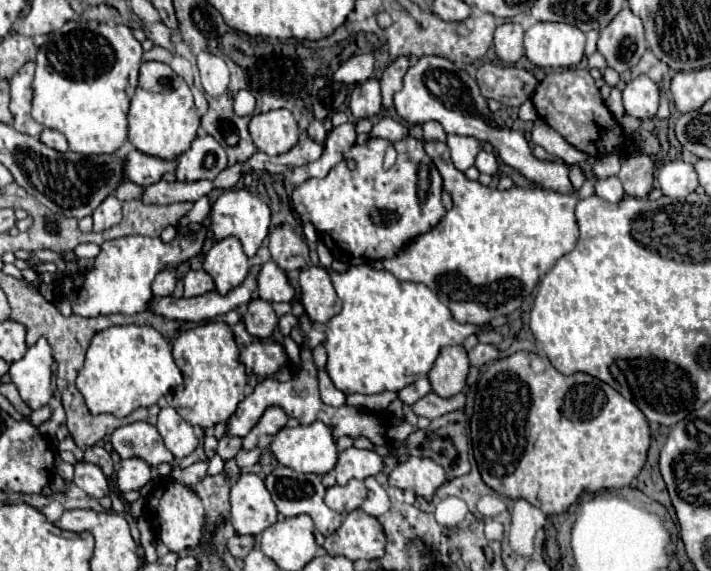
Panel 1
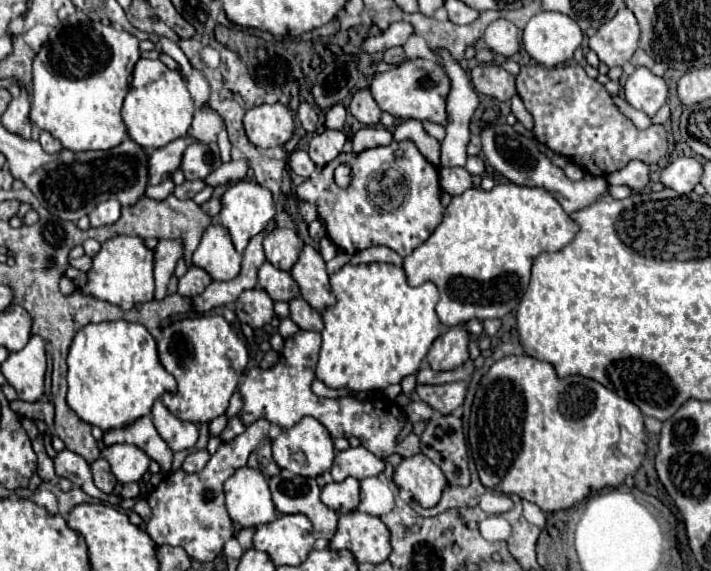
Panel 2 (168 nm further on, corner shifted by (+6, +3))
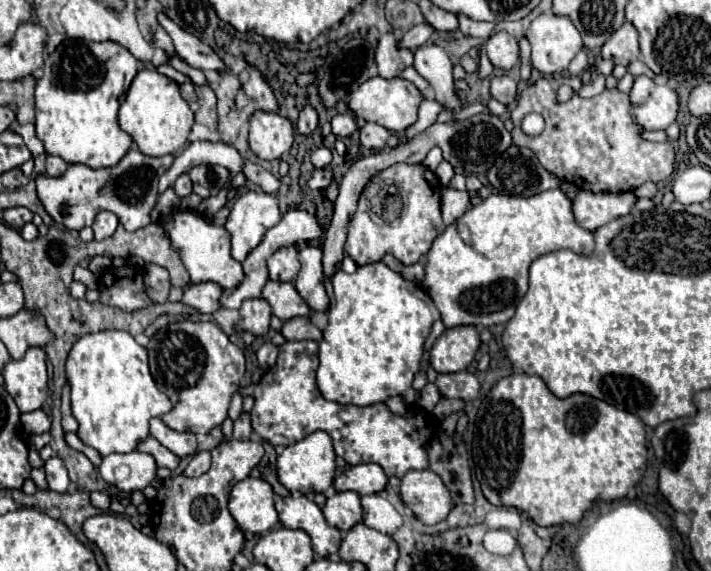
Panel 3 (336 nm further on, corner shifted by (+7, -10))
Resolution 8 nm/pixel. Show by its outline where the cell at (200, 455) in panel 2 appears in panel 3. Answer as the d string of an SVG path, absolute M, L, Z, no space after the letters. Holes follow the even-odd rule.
M197 452L191 458L191 462L187 464L187 468L185 468L183 474L197 478L197 476L203 476L209 468L211 468L211 454L209 452Z

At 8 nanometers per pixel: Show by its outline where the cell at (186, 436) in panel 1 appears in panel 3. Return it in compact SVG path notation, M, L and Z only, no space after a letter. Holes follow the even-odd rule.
M161 418L151 420L151 436L159 440L167 450L177 454L179 458L191 456L197 452L197 438L191 432L175 432L163 424Z

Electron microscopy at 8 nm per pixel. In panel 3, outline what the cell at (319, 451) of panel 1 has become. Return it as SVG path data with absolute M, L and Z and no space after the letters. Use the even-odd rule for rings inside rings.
M313 432L305 436L303 440L287 446L279 456L277 456L277 476L279 482L287 490L297 490L297 492L325 492L333 484L335 476L335 452L331 446L331 438L327 432Z

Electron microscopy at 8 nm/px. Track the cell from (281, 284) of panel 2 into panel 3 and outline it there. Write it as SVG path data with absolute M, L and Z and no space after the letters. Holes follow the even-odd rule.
M267 280L263 288L263 298L271 304L271 310L281 320L291 320L295 316L309 316L311 308L299 296L293 284L289 282L273 282Z

